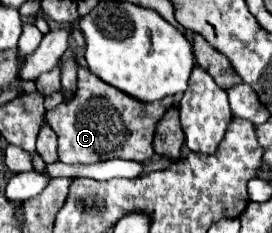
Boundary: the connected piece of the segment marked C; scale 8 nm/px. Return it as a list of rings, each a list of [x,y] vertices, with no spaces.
[[[78,66],[78,90],[74,98],[48,112],[48,124],[58,134],[58,156],[66,164],[98,164],[112,158],[144,162],[154,156],[152,138],[162,114],[178,104],[180,96],[156,102],[140,102],[110,84],[104,84],[88,68]]]

